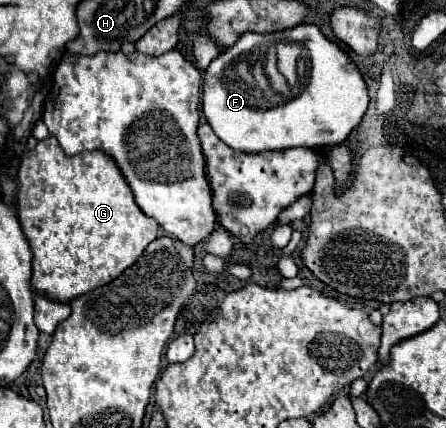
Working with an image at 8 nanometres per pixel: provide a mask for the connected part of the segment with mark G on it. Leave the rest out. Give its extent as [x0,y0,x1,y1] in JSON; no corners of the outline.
[18,135,158,303]

